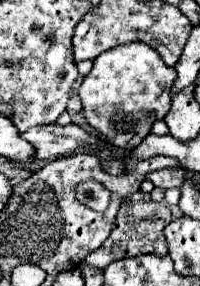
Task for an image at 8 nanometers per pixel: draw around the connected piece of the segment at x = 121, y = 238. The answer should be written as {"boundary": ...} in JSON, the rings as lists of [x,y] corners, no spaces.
{"boundary":[[[136,191],[136,193],[128,195],[126,199],[122,199],[122,205],[116,215],[110,237],[104,241],[104,245],[100,245],[94,253],[90,253],[90,257],[86,257],[84,263],[88,263],[90,267],[104,269],[106,265],[110,265],[110,261],[118,261],[118,259],[126,259],[126,257],[136,257],[136,255],[146,255],[146,253],[156,253],[156,255],[164,257],[166,241],[164,241],[162,231],[170,221],[172,221],[172,213],[170,213],[168,205],[152,201],[150,195],[144,191]]]}

